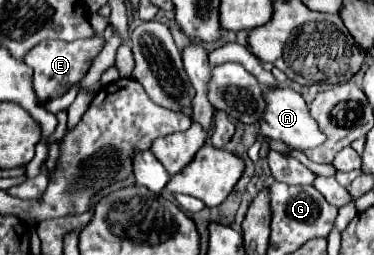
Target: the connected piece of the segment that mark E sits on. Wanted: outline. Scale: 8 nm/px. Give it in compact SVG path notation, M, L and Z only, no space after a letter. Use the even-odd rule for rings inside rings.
M91 37L91 39L77 39L77 41L43 41L39 45L35 45L35 49L31 49L31 53L27 53L27 57L23 59L29 67L33 67L35 75L33 75L33 89L39 97L41 103L47 103L55 97L61 97L73 83L81 81L85 77L85 73L89 71L91 61L97 57L97 53L103 47L103 39L99 37Z

